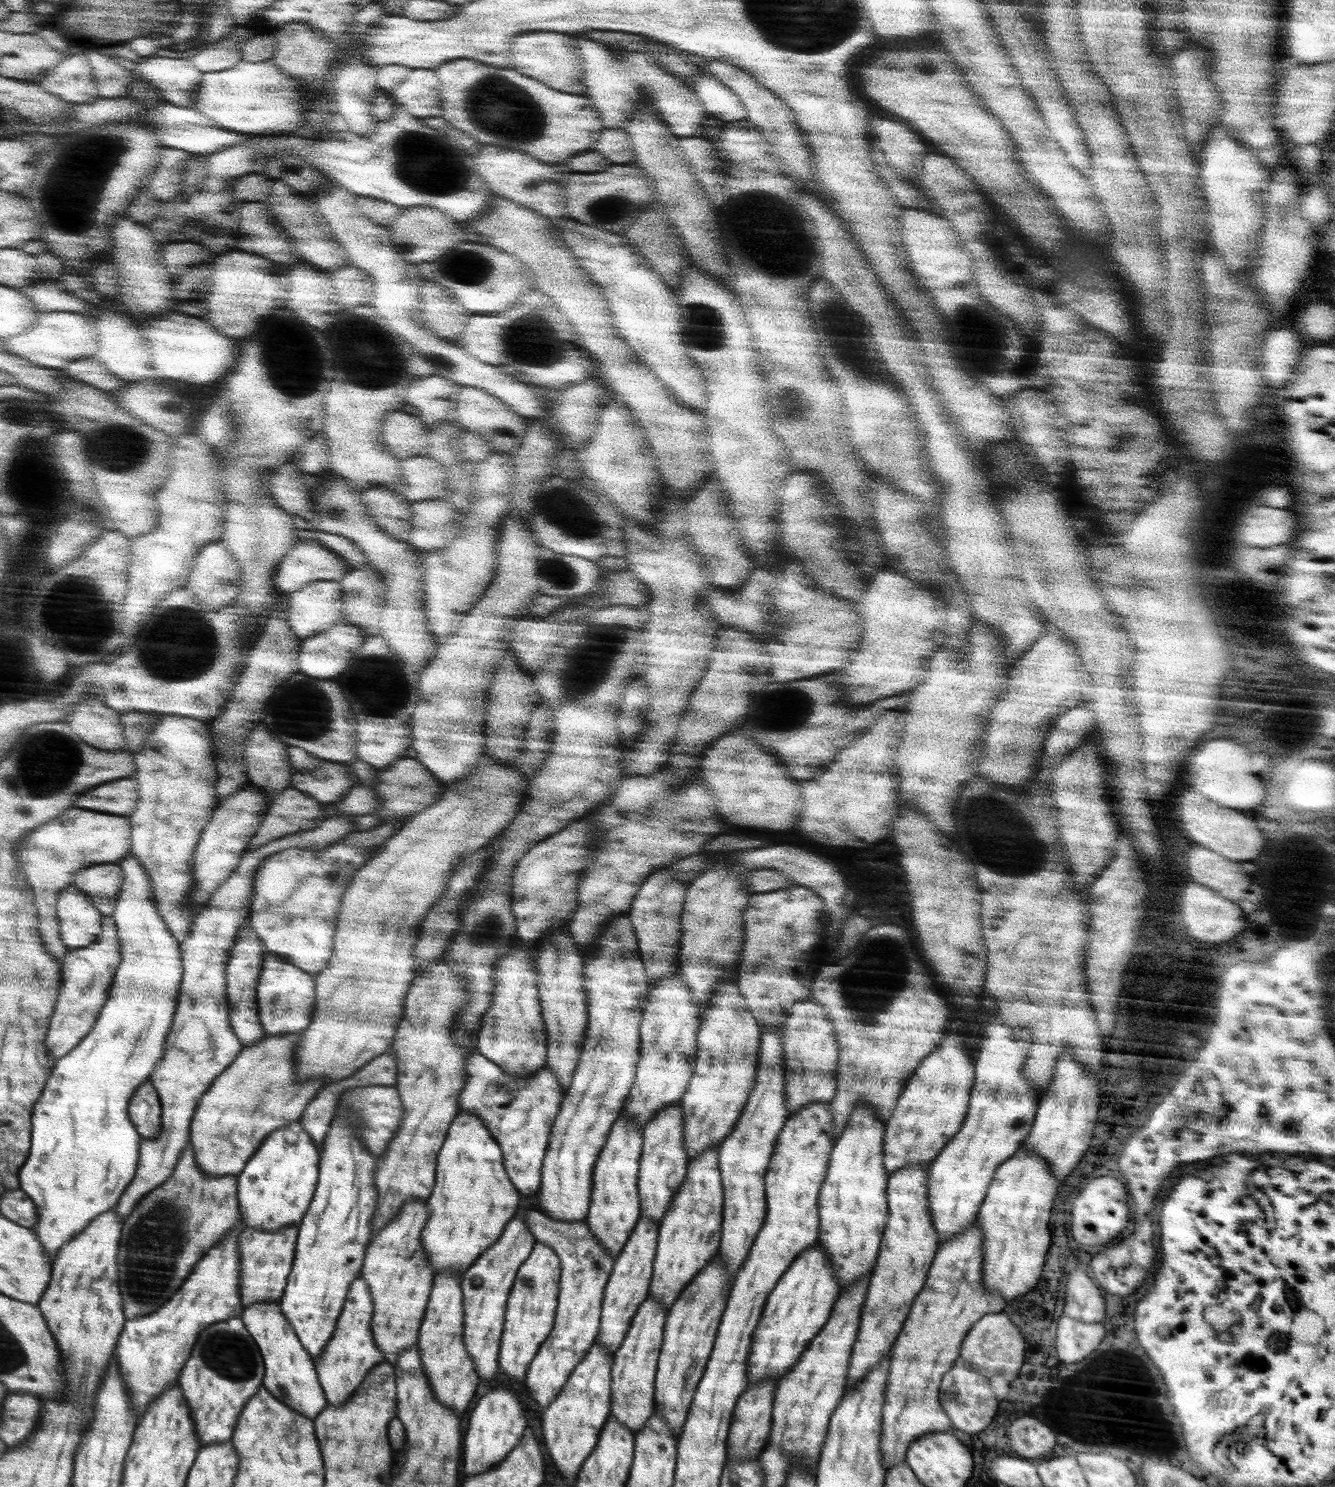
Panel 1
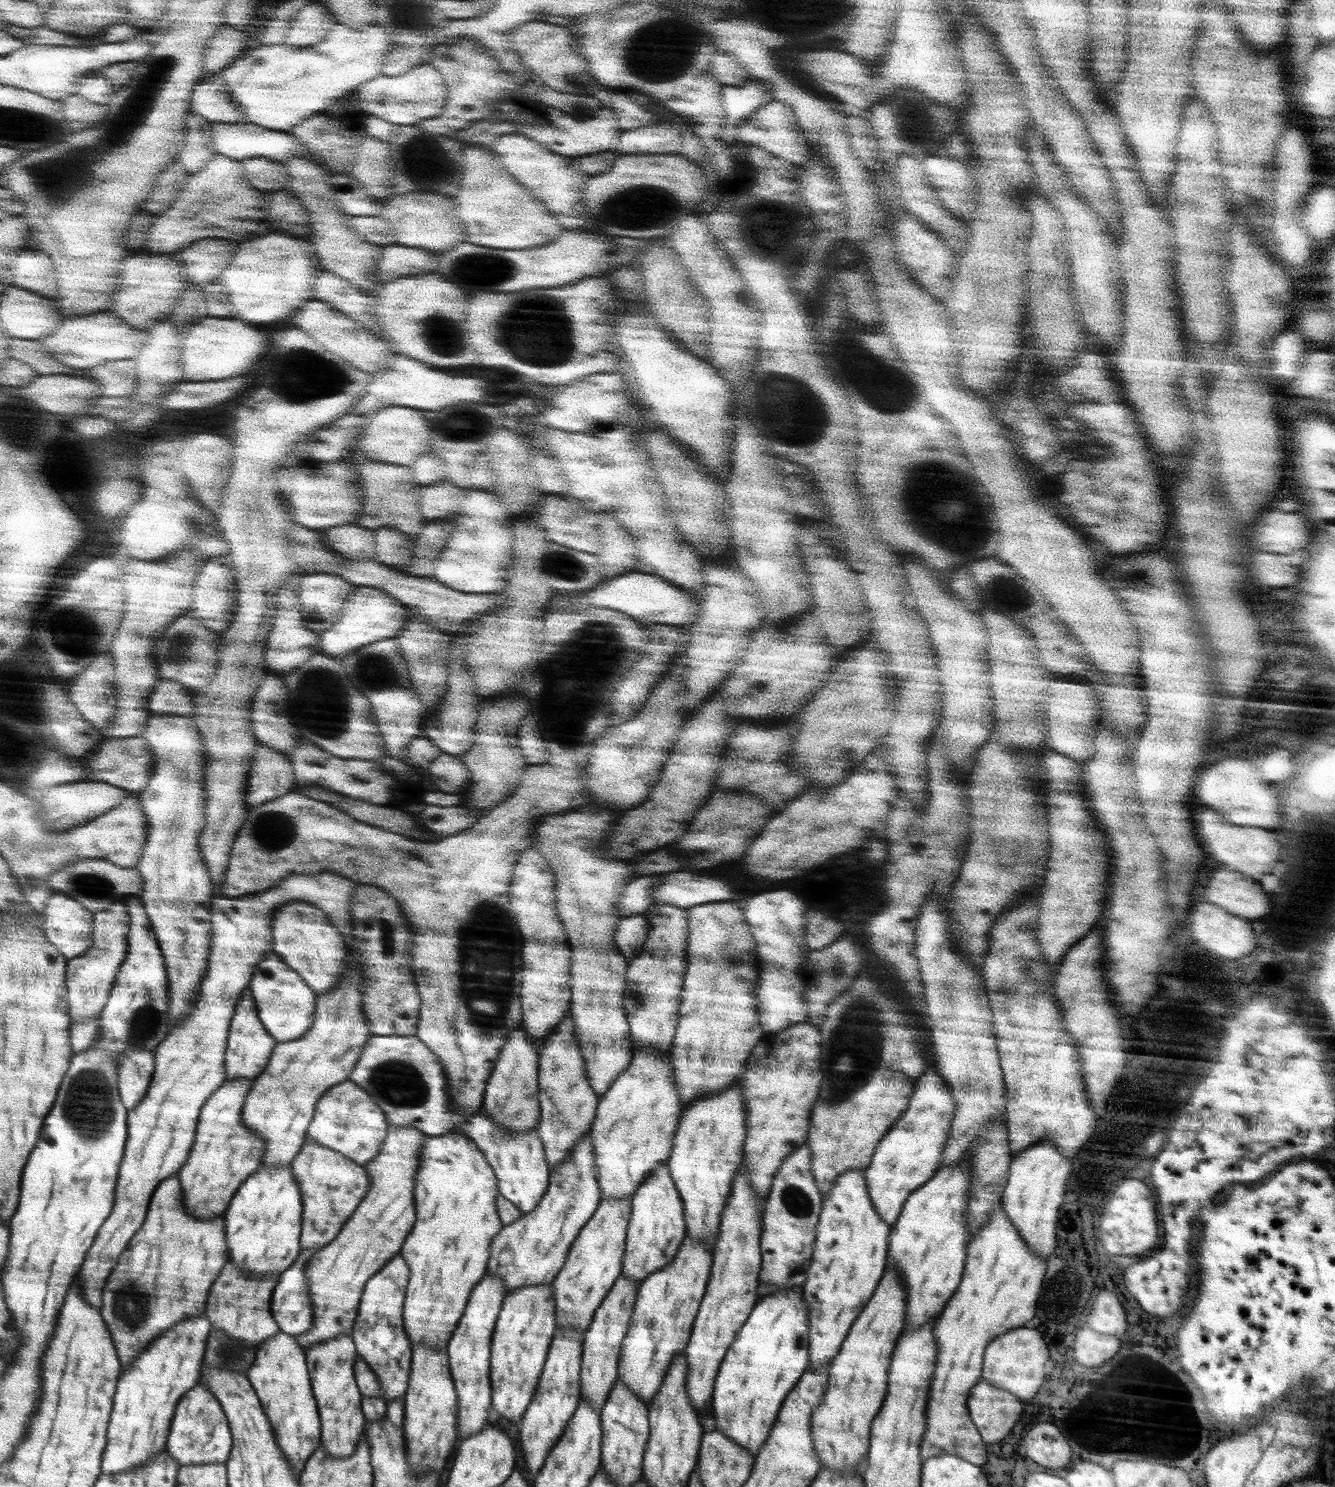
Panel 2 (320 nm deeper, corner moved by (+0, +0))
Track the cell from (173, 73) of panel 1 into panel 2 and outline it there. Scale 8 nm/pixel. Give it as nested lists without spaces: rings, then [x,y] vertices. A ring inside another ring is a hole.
[[[209,74],[202,84],[194,89],[194,104],[198,114],[212,122],[248,122],[244,111],[234,100],[227,88],[227,82],[219,74]]]

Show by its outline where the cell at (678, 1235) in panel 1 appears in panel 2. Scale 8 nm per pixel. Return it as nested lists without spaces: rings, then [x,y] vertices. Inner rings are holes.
[[[686,1236],[673,1262],[647,1276],[639,1285],[632,1322],[621,1344],[620,1379],[646,1404],[653,1402],[675,1356],[689,1344],[700,1300],[704,1290],[708,1290],[710,1266],[713,1266],[712,1246]]]

